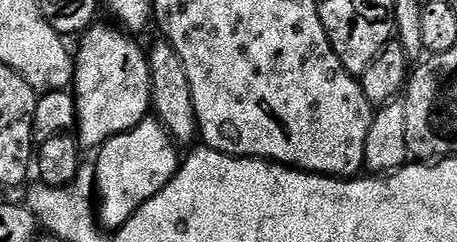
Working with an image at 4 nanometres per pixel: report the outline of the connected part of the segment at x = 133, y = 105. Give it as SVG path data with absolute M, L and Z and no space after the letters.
M90 26L80 39L81 47L75 50L71 83L77 99L75 137L85 148L100 148L115 136L136 131L140 127L137 125L151 114L153 93L148 53L143 46L141 50L140 44L133 39L136 37L113 26Z

